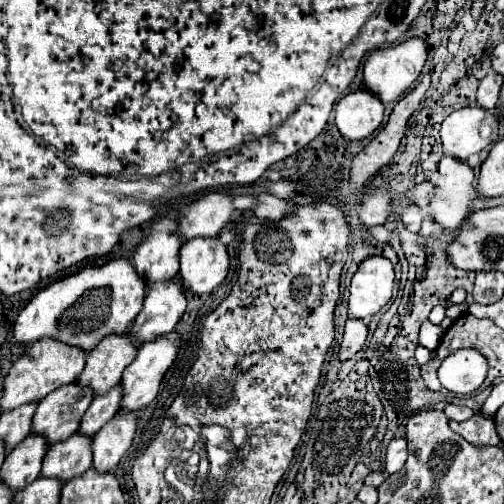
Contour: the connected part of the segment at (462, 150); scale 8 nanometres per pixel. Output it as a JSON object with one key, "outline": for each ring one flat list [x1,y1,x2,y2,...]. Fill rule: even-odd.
{"outline":[[478,105,452,111,440,129,444,151,466,161,472,153,498,141,498,117]]}

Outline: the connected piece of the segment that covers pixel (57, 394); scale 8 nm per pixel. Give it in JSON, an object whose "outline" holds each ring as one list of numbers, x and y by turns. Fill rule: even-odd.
{"outline":[[76,383,46,395,34,413,32,433,46,439,48,445,66,441,78,431,80,419,92,401,92,391,80,391]]}

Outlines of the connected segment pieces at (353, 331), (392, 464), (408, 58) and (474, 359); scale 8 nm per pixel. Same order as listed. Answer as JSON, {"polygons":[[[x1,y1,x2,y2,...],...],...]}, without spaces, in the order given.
{"polygons":[[[348,319,344,327,344,339,340,345,340,361,350,359,356,351,360,351,368,337,368,325,362,319]],[[400,437,400,439,392,439,390,445,388,445,388,451,386,451,386,459,384,459,384,471,386,475,394,475,398,473,404,463,406,463,406,439]],[[406,39,402,43,396,43,392,47,382,47,370,53,370,57,364,63,364,85,368,91,372,91,376,97,380,97,382,103,396,101,402,97,412,83,418,79,424,63,426,63,426,43,422,39]],[[466,347,450,353,438,367,440,383,456,395,474,393,486,379,488,363,478,349]]]}

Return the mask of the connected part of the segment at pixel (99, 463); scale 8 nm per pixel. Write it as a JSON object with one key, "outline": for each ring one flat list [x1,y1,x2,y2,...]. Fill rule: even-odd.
{"outline":[[114,415,94,437,92,451,94,461,92,467,98,473,110,473,120,457,130,449,136,429,136,415]]}

